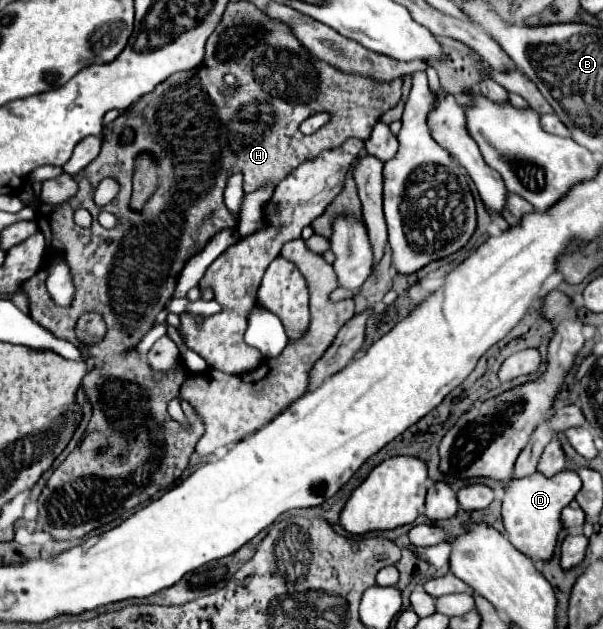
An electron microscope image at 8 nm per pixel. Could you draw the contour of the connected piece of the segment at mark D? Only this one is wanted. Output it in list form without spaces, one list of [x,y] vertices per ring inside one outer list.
[[[561,470],[547,478],[545,474],[531,474],[527,478],[509,478],[503,490],[503,524],[511,544],[523,554],[539,560],[549,560],[555,550],[557,534],[561,530],[561,510],[581,490],[581,478],[577,470]]]

